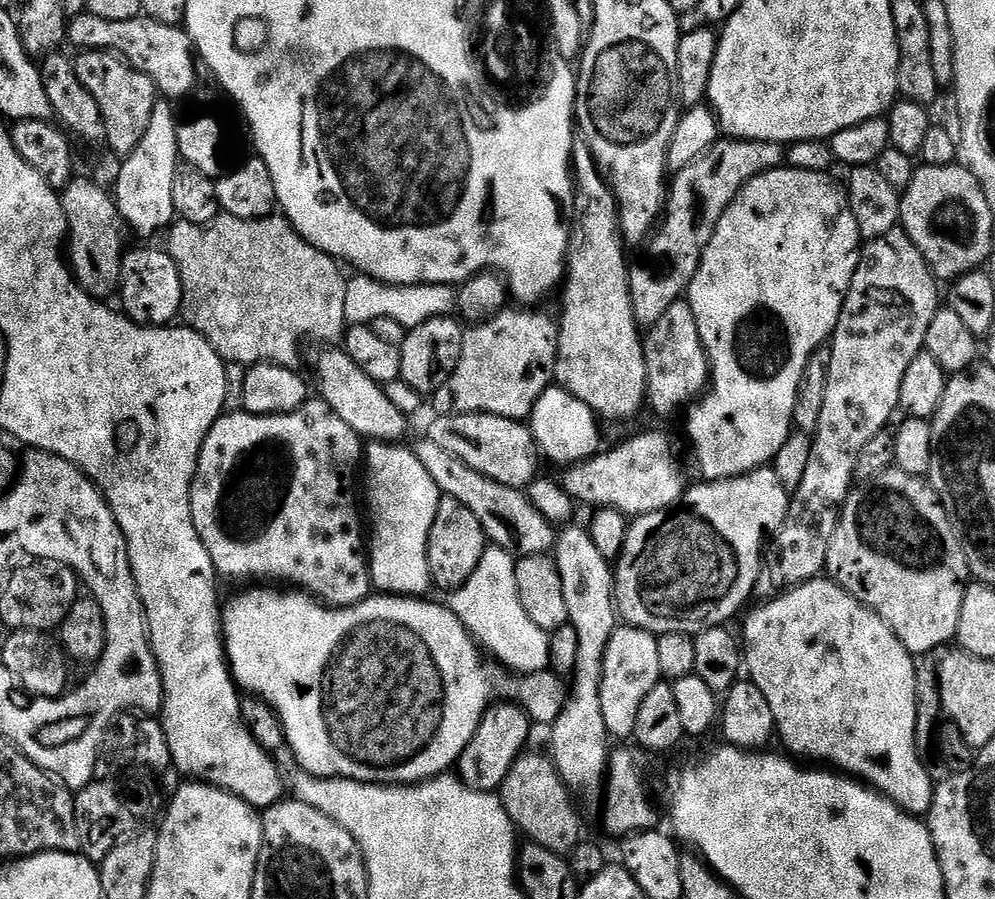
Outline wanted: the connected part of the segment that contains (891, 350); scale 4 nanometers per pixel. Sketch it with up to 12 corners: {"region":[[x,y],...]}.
{"region":[[897,226],[861,247],[810,463],[755,599],[825,571],[858,454],[942,306]]}

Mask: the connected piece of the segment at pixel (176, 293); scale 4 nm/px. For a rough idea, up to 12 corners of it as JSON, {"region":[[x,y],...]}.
{"region":[[163,247],[125,251],[118,300],[163,328],[182,312],[182,278]]}

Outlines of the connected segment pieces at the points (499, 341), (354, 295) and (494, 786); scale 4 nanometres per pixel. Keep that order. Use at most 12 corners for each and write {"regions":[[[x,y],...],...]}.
{"regions":[[[509,306],[465,331],[442,416],[527,421],[560,325]],[[353,275],[349,325],[394,318],[409,330],[456,312],[451,284]],[[493,703],[456,759],[470,790],[499,793],[529,747],[520,705]]]}

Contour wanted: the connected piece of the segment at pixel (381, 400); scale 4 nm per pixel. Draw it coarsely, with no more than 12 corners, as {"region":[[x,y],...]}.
{"region":[[342,350],[316,360],[319,399],[368,442],[409,417]]}

